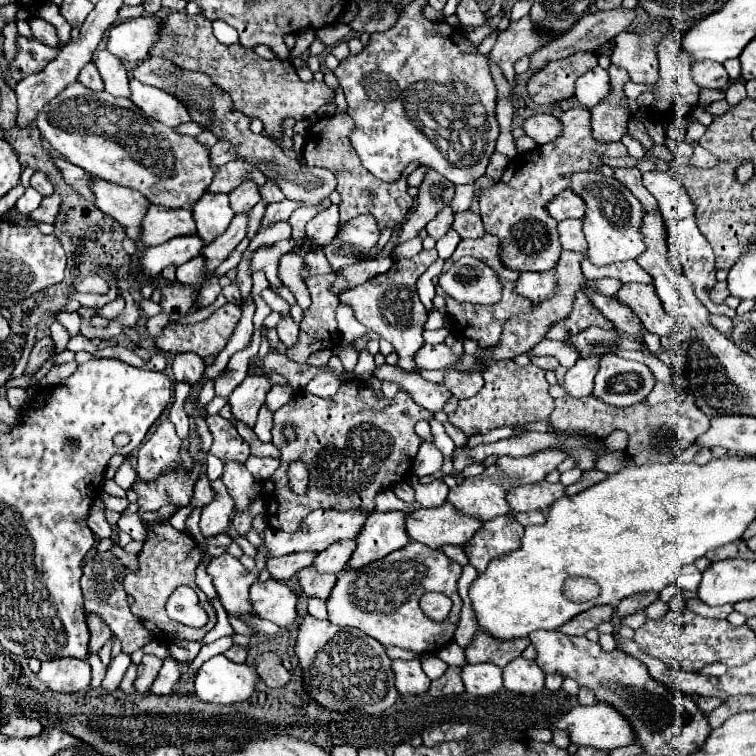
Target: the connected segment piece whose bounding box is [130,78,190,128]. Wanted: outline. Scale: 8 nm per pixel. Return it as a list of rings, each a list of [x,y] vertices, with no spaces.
[[[130,78],[130,100],[134,106],[138,106],[148,118],[154,118],[162,122],[164,126],[178,126],[182,122],[190,122],[188,110],[184,110],[184,104],[180,100],[172,98],[168,92],[146,86],[134,78]]]

